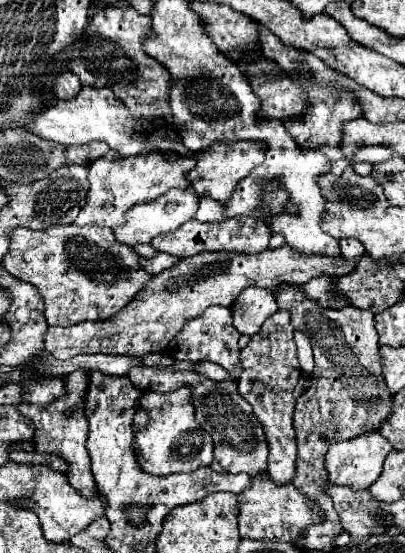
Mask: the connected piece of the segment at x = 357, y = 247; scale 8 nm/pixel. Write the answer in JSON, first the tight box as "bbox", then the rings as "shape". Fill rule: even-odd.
{"bbox":[340,239,364,259],"shape":[[[340,239],[340,255],[344,259],[356,259],[364,255],[364,245],[358,239]]]}

